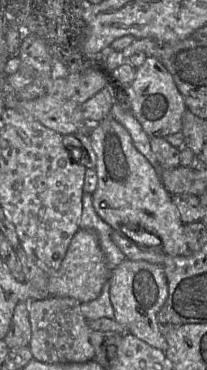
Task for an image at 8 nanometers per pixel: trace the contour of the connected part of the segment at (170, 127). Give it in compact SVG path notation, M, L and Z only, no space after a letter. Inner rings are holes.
M147 56L144 63L136 68L132 83L122 86L122 94L123 91L129 109L150 138L164 138L181 131L182 118L187 107L173 77L157 58Z

